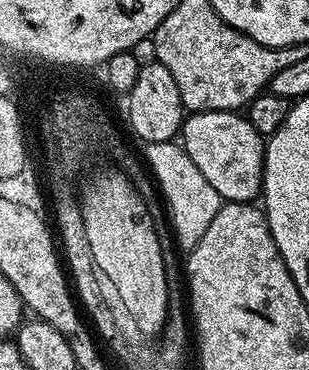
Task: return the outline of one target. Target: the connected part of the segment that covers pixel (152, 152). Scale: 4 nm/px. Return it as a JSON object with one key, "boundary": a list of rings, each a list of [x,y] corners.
{"boundary":[[[166,140],[165,142],[153,142],[146,145],[147,158],[146,167],[161,193],[162,203],[165,205],[166,214],[169,217],[173,236],[178,247],[190,250],[199,245],[199,239],[209,230],[213,218],[217,218],[219,209],[225,201],[209,186],[205,174],[193,166],[193,158],[189,158],[187,151],[178,143]]]}

